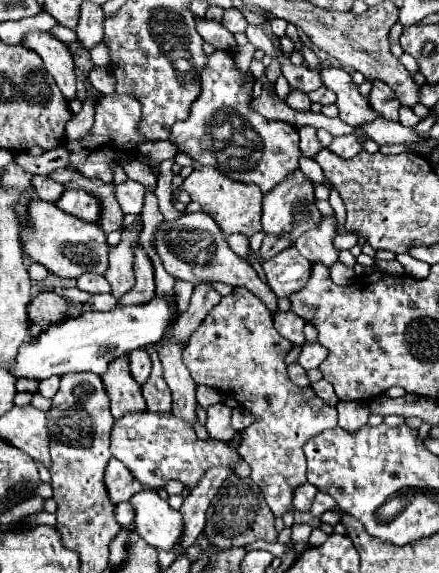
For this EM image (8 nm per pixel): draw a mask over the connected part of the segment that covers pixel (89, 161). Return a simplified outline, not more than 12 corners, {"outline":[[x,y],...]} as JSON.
{"outline":[[102,94],[92,130],[66,142],[68,168],[112,184],[136,160],[142,104]]}

